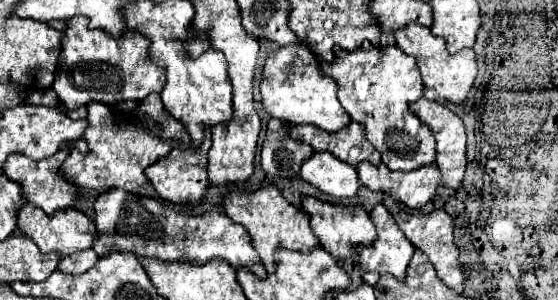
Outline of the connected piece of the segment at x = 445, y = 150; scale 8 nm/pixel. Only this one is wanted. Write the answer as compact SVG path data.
M420 98L416 102L410 104L410 108L414 110L414 114L430 126L434 138L436 138L436 166L442 172L442 184L448 188L460 188L462 186L462 178L466 172L466 132L464 132L464 122L452 112L448 110L444 104L428 100L428 98Z

